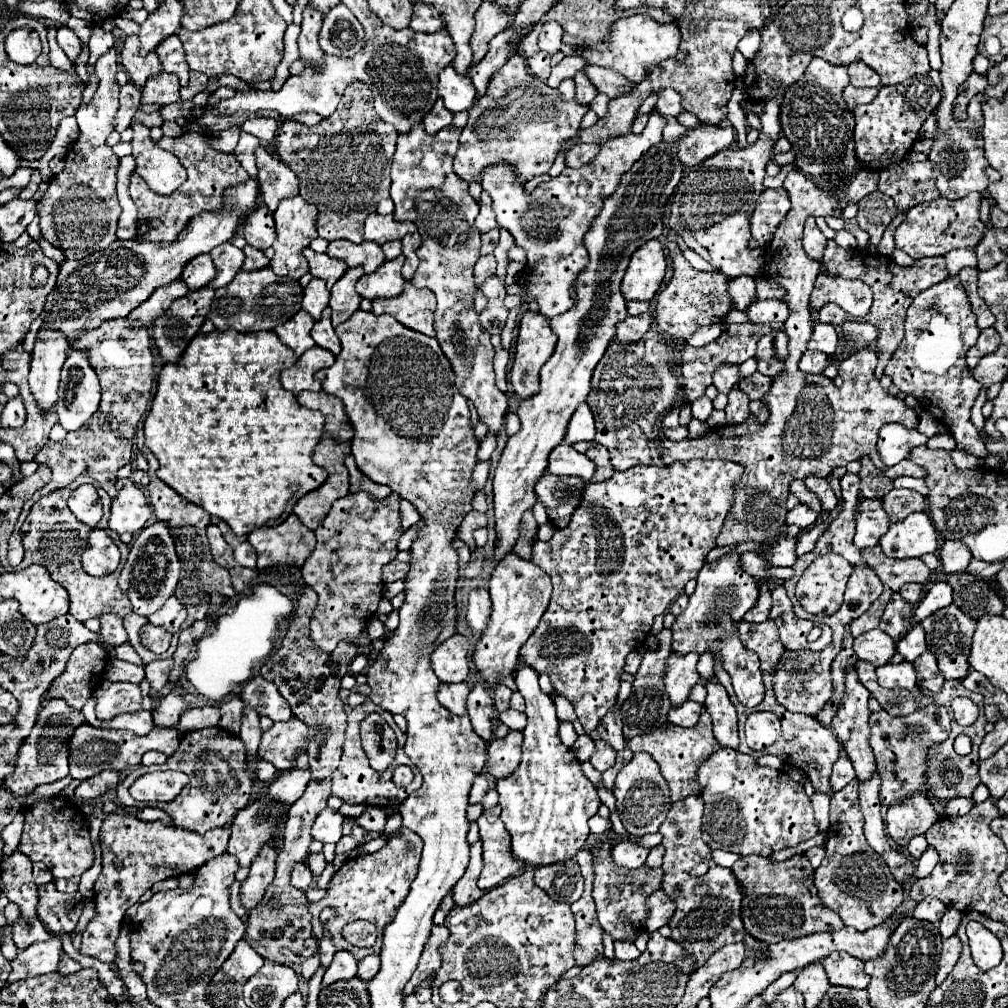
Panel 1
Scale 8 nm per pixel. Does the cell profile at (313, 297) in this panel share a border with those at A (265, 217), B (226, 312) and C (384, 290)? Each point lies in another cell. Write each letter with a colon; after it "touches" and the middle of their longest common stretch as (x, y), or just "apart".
A: apart
B: touches (302, 298)
C: apart

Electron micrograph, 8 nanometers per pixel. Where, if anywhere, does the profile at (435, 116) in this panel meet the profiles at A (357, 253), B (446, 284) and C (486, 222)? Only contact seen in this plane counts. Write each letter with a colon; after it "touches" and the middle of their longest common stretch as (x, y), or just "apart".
A: apart
B: touches (437, 131)
C: apart

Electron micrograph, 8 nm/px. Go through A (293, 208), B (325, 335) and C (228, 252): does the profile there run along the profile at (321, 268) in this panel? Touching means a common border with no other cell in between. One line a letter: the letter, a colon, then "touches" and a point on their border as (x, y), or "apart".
A: touches (305, 257)
B: apart
C: apart

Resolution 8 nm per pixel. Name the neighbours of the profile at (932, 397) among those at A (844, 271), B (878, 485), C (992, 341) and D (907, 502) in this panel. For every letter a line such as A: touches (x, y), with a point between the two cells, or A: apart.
A: touches (905, 317)
B: apart
C: touches (969, 349)
D: apart

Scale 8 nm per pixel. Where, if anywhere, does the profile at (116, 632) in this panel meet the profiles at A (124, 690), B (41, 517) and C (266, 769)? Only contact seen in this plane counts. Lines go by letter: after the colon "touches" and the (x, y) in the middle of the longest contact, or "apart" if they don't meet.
A: apart
B: touches (111, 613)
C: apart

